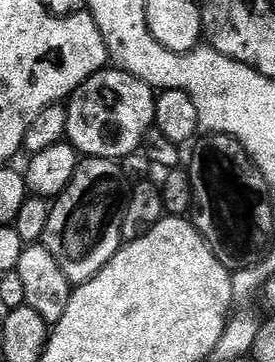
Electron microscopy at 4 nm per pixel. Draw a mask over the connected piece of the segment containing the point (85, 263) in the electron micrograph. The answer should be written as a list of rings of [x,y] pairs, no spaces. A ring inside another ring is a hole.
[[[83,157],[77,165],[77,173],[73,173],[73,181],[69,181],[69,185],[62,191],[59,198],[51,203],[49,225],[45,225],[41,243],[49,249],[49,253],[53,253],[53,257],[57,259],[57,265],[61,265],[65,277],[73,285],[88,283],[119,252],[123,243],[121,233],[125,206],[125,187],[123,191],[123,186],[125,186],[123,168],[116,160]]]

